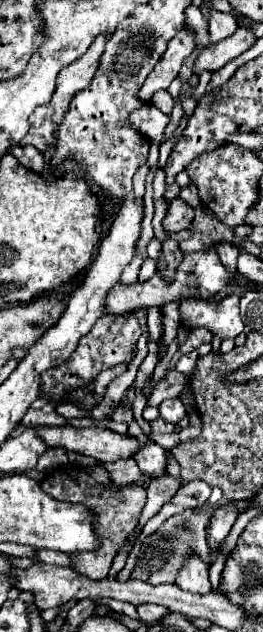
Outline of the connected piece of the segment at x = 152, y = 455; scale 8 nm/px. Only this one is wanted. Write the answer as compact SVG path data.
M147 444L143 446L137 454L135 454L135 460L139 464L139 468L155 478L159 476L165 476L165 466L167 466L167 458L165 458L165 450L157 444Z

